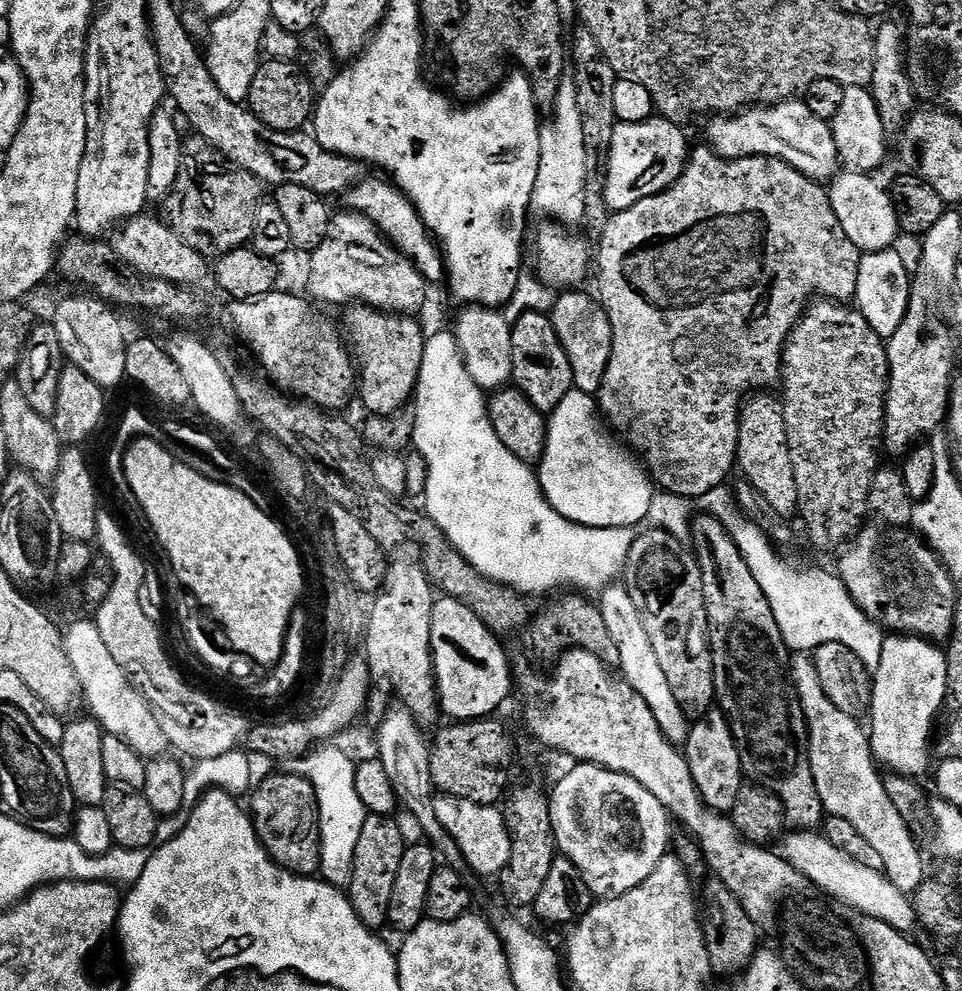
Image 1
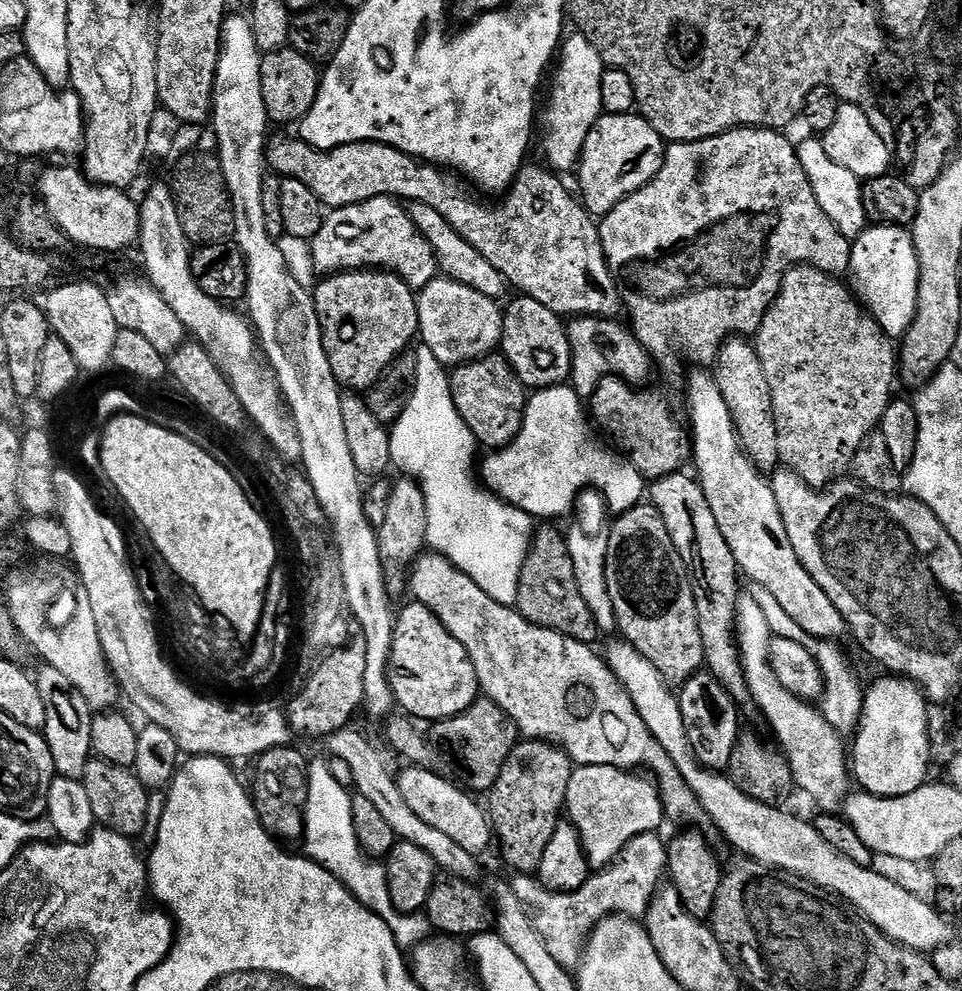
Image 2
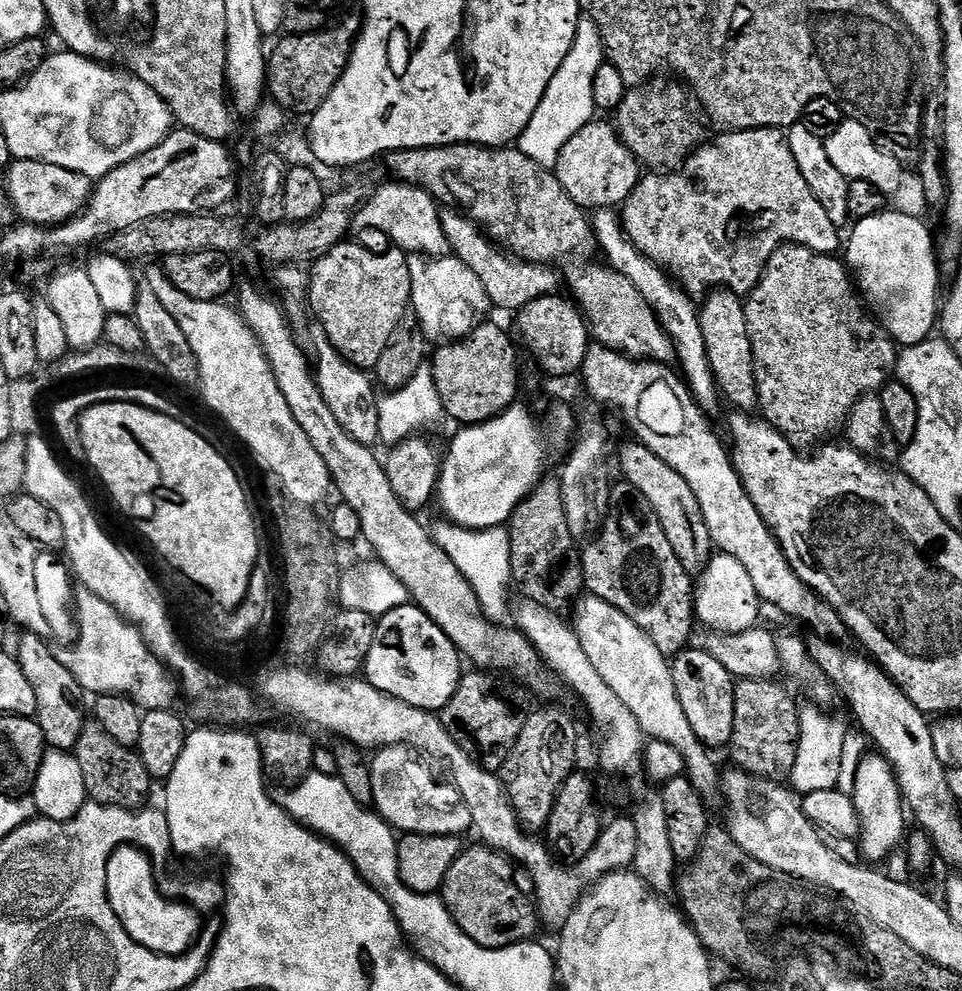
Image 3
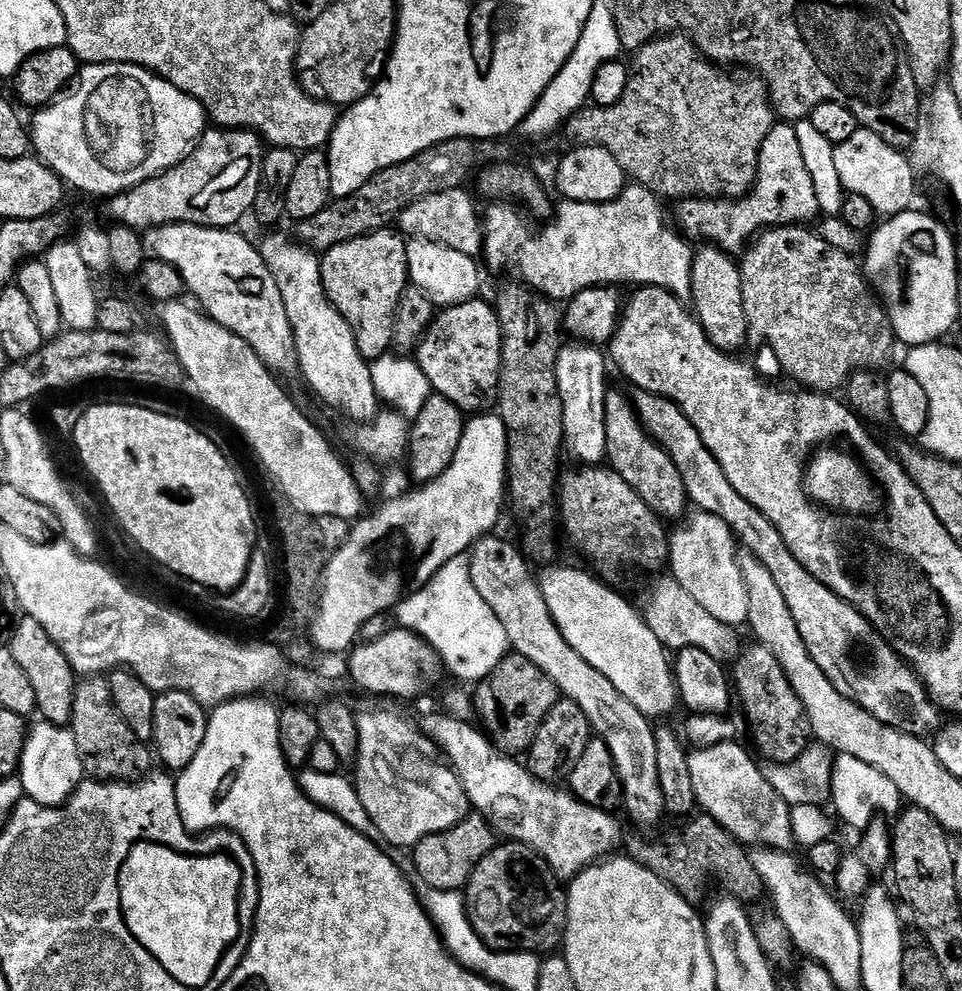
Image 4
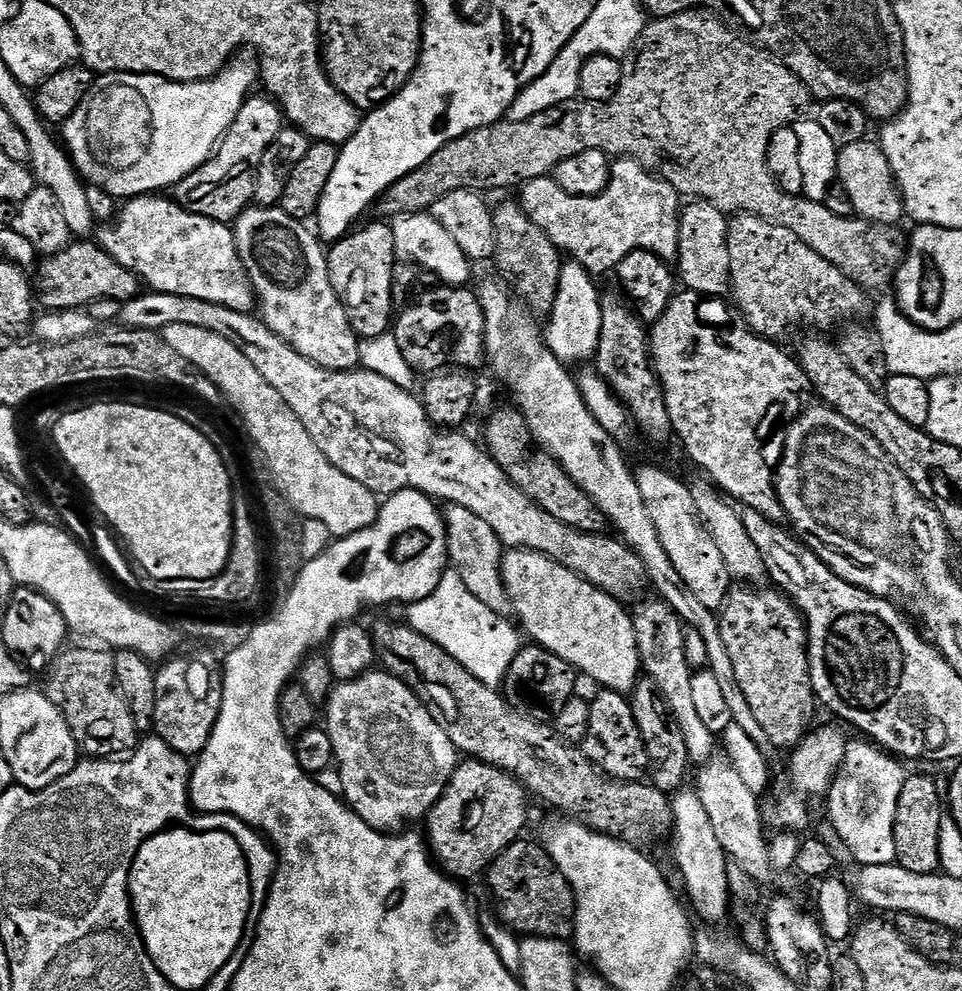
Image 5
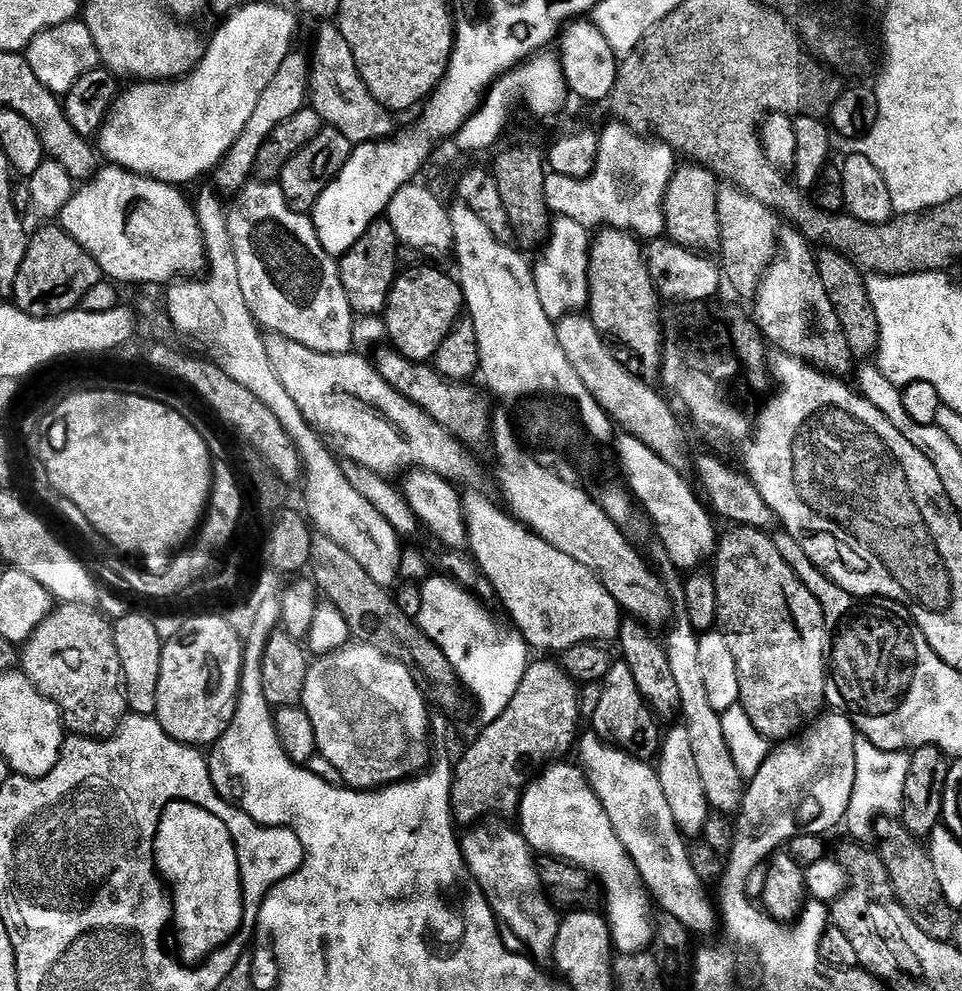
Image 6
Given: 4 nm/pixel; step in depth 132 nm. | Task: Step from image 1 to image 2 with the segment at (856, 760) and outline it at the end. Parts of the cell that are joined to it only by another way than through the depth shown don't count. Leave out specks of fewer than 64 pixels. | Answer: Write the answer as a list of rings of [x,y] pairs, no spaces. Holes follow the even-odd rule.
[[[771,627],[745,630],[740,644],[745,685],[755,704],[761,708],[769,724],[774,726],[778,741],[791,766],[797,789],[806,792],[823,813],[839,813],[847,803],[852,789],[850,754],[845,737],[830,724],[824,713],[784,686],[771,660],[774,636]]]

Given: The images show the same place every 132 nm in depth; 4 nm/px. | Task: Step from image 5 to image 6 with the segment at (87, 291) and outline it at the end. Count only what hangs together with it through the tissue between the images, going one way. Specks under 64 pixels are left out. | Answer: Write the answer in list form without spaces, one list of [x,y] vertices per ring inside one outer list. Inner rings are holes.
[[[59,226],[40,227],[44,228],[31,233],[26,256],[22,258],[22,266],[18,270],[10,296],[17,308],[21,308],[23,312],[30,314],[33,318],[50,318],[79,308],[86,290],[91,290],[93,286],[98,286],[102,282],[102,273],[90,253],[82,246],[78,246],[78,242],[74,242],[74,238],[67,236],[63,228]]]

